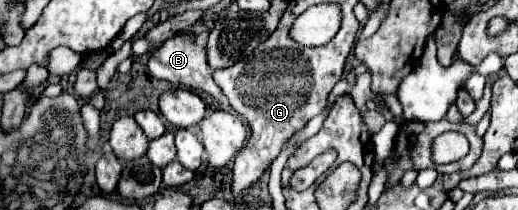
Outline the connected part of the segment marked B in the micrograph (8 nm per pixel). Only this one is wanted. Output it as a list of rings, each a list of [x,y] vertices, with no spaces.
[[[173,36],[173,38],[165,40],[163,46],[149,58],[149,70],[155,78],[167,80],[171,84],[181,84],[181,86],[187,86],[187,88],[193,88],[199,92],[207,92],[217,98],[217,96],[221,96],[221,90],[211,78],[213,70],[207,64],[205,48],[195,44],[193,40],[195,40],[195,36]]]

